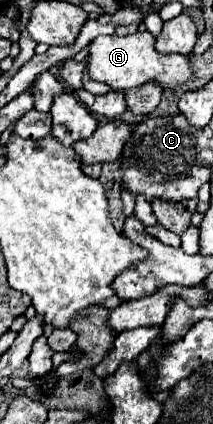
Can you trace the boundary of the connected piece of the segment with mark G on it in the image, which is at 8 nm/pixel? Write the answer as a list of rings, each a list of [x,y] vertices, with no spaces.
[[[137,31],[127,37],[117,35],[101,35],[91,41],[91,53],[87,61],[89,73],[93,81],[109,85],[113,91],[129,91],[139,89],[145,81],[157,81],[165,91],[175,89],[187,81],[195,79],[195,71],[191,69],[191,61],[185,55],[161,55],[155,49],[155,37],[149,31]]]

